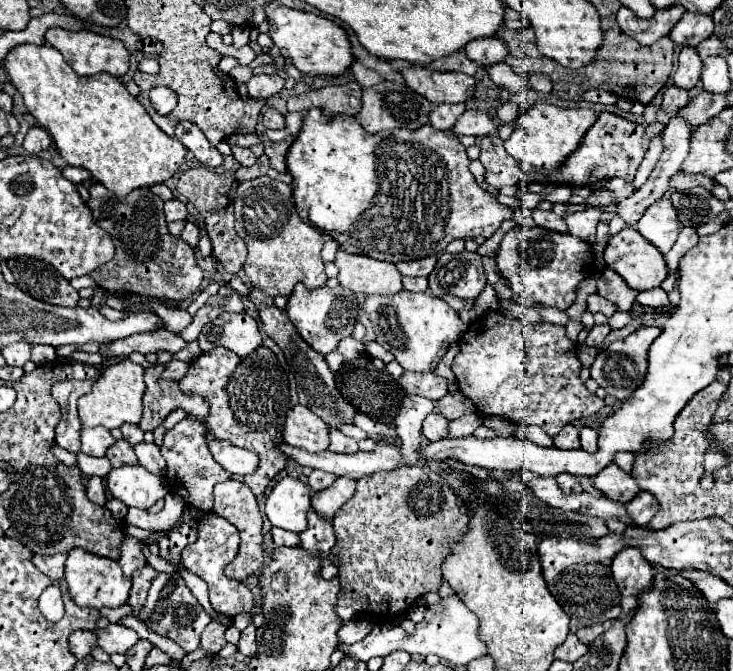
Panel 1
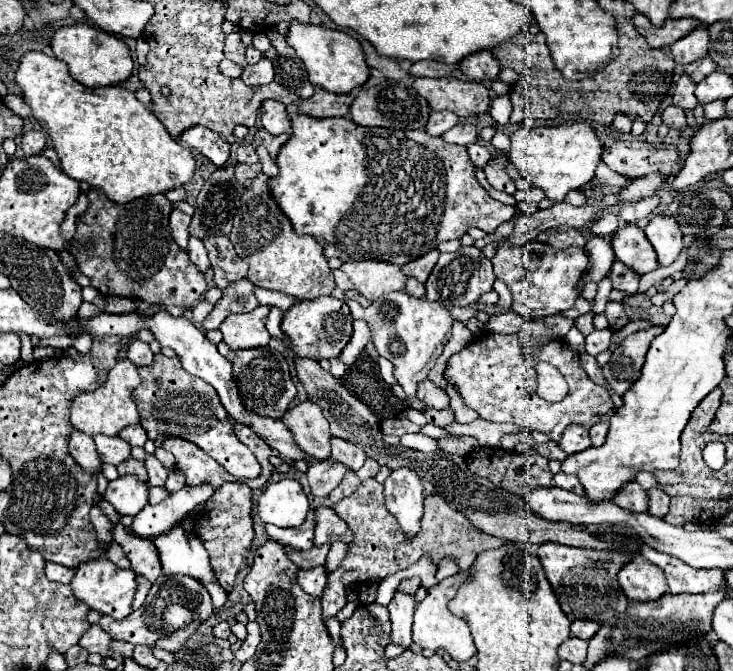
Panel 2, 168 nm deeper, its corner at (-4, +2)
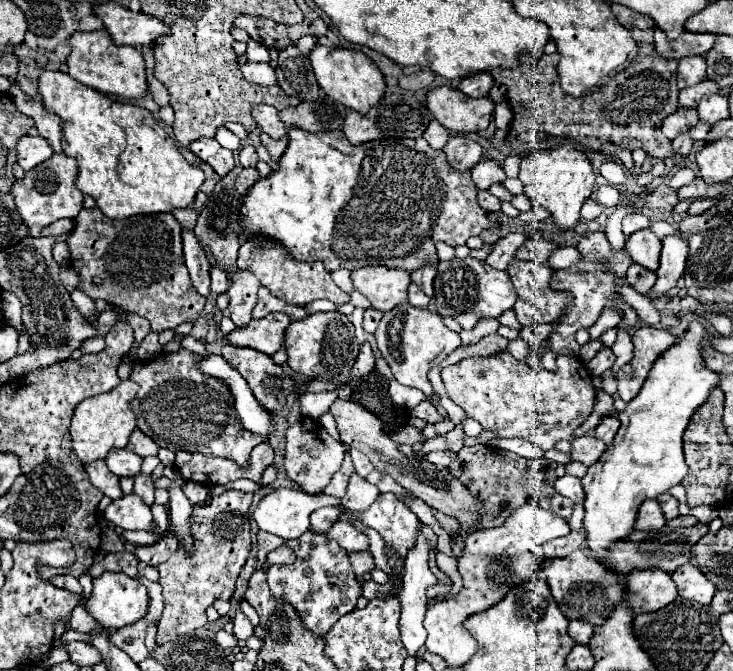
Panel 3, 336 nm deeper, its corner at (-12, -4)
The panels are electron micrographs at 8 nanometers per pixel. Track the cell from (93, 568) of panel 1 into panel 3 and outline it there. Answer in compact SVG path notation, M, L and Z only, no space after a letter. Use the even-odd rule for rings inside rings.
M104 572L102 576L94 578L94 588L86 602L86 610L90 616L94 616L94 620L102 628L120 630L124 626L130 626L130 624L142 620L148 612L148 604L150 604L148 590L136 578L128 578L128 576L116 574L116 572Z

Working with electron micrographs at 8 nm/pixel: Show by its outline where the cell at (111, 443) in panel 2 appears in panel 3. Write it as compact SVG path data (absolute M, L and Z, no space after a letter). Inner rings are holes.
M126 448L114 450L106 458L106 466L116 474L116 476L136 476L142 466L142 458L136 456L136 452L130 452Z

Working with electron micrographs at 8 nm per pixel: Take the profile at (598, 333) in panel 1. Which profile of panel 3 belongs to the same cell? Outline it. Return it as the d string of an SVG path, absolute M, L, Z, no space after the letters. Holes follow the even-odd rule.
M604 348L604 350L598 352L592 360L586 362L586 368L590 370L592 376L602 376L608 368L612 368L614 360L616 360L616 356L612 354L612 350L610 350L610 348Z

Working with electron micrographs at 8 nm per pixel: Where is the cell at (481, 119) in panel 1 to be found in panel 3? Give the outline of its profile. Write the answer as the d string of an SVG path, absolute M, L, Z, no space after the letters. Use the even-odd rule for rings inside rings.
M452 134L442 152L446 154L450 168L454 168L458 172L472 170L472 166L476 166L482 158L480 144L462 134Z

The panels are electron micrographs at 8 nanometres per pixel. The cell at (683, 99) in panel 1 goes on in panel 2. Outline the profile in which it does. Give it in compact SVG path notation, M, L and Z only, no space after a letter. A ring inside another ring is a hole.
M668 106L664 112L662 112L662 122L666 126L672 126L672 128L684 128L686 126L686 112L680 110L680 106Z

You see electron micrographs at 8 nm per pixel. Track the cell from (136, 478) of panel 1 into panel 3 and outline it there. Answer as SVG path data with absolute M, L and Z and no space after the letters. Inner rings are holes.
M128 494L120 500L114 500L104 510L104 516L106 520L124 530L150 530L154 520L150 508L136 494Z

